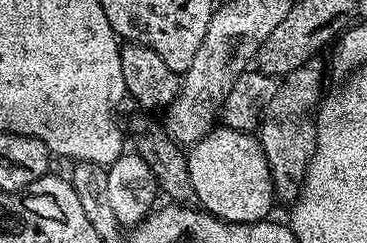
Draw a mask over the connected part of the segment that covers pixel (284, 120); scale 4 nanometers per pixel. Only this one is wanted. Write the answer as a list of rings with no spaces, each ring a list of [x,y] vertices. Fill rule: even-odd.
[[[315,56],[296,68],[296,72],[281,79],[276,96],[272,96],[268,108],[264,108],[262,123],[256,131],[258,143],[264,148],[264,156],[268,160],[268,168],[274,181],[274,197],[279,203],[292,204],[298,198],[306,179],[308,164],[316,152],[316,111],[324,97],[322,70],[324,74],[323,59]]]

